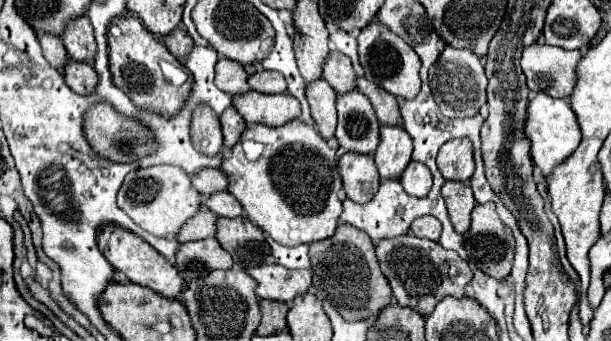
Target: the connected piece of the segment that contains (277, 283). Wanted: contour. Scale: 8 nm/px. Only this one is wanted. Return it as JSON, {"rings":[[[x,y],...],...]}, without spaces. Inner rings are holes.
{"rings":[[[261,264],[247,268],[247,274],[257,280],[257,296],[265,300],[291,302],[311,286],[311,270],[287,270],[279,264]]]}

